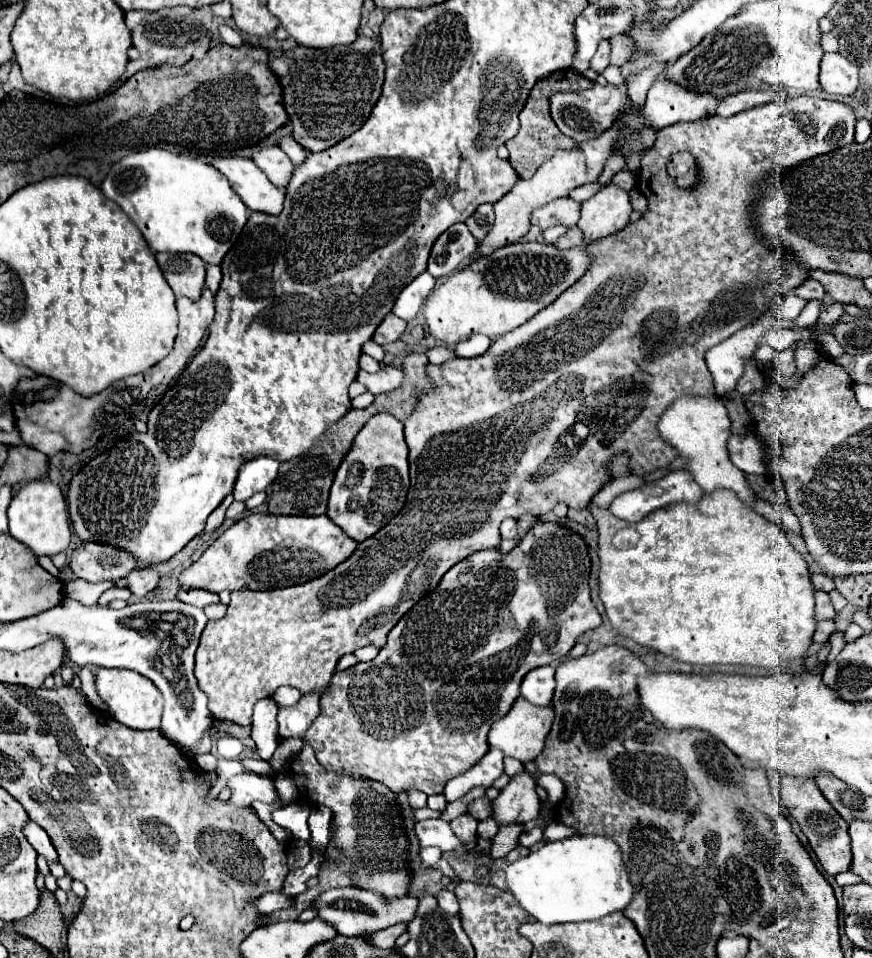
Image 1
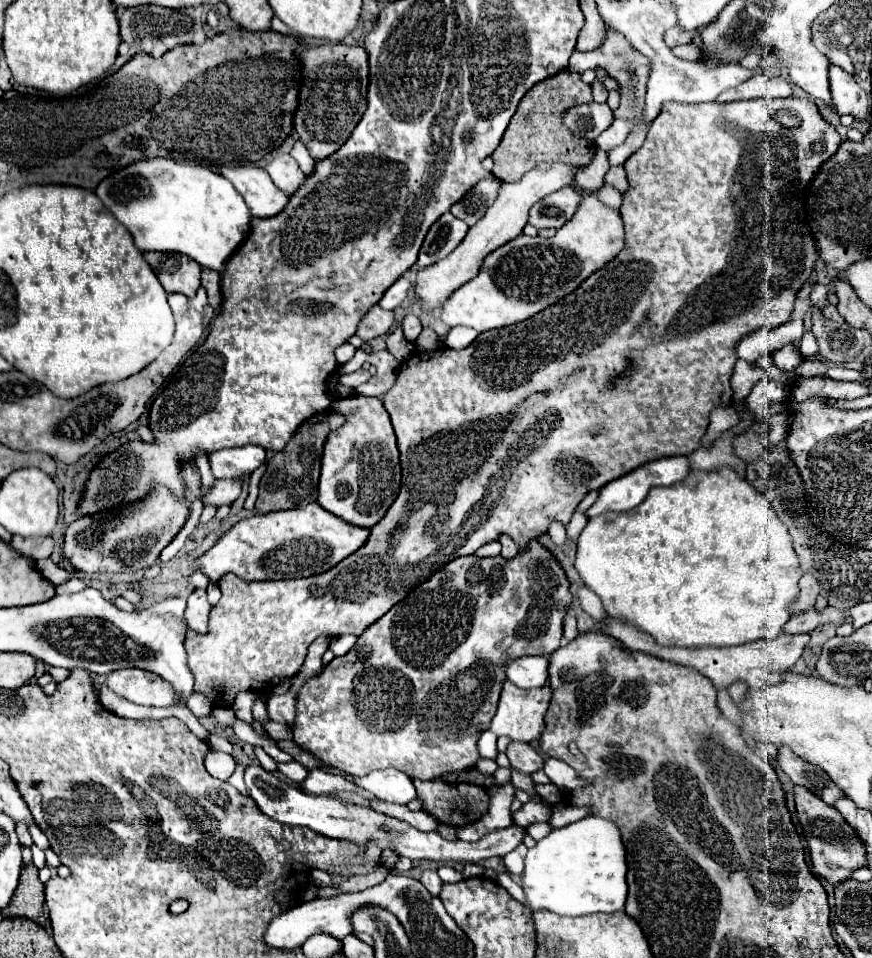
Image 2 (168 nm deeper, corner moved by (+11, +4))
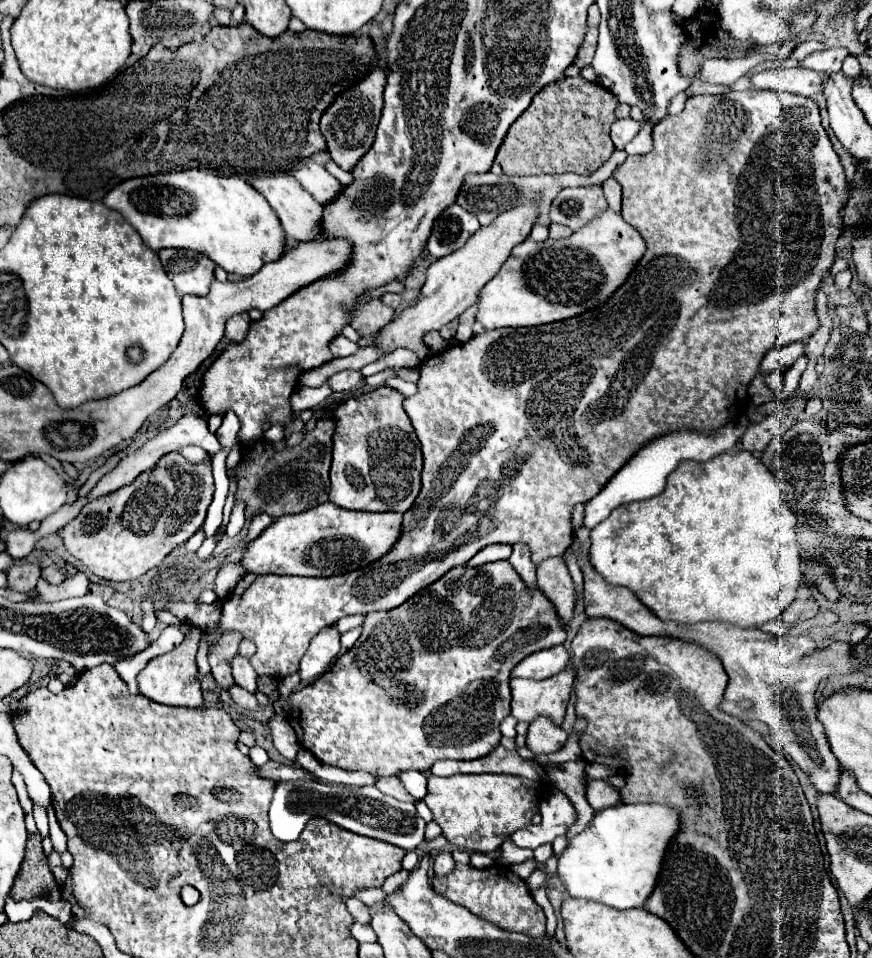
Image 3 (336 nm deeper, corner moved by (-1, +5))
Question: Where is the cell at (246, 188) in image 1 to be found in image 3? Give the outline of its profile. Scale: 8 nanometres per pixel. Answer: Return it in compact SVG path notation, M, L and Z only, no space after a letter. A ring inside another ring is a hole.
M268 174L268 176L250 176L248 182L266 196L268 204L276 212L278 220L282 222L282 228L286 232L286 238L290 242L306 242L306 240L318 240L322 236L320 220L322 220L322 206L298 184L294 176L288 174Z

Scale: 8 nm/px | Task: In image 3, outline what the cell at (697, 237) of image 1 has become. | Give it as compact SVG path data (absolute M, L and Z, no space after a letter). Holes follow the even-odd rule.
M744 90L726 92L716 96L692 96L686 106L676 116L666 116L652 130L654 148L644 156L628 156L626 162L616 168L614 178L622 186L622 218L634 226L638 232L646 232L646 252L636 268L630 272L626 282L592 312L580 316L544 324L538 328L500 328L486 330L472 340L452 346L446 352L430 356L420 366L418 392L404 400L404 410L416 430L422 446L424 468L422 468L422 490L416 496L412 508L404 514L400 540L386 552L380 560L368 564L366 568L354 570L350 574L330 576L330 578L300 578L300 576L254 576L246 574L234 588L234 592L222 604L222 614L218 626L206 632L208 650L214 648L216 640L224 632L240 632L244 638L256 644L256 654L250 656L250 664L258 676L272 676L284 680L286 676L298 672L300 658L308 650L310 640L326 626L336 624L342 616L392 610L404 604L422 588L430 586L442 578L448 570L466 564L476 552L490 544L516 544L524 542L530 546L532 560L540 564L546 558L562 556L574 540L572 530L572 508L578 502L588 502L594 498L612 476L648 442L664 434L678 430L696 430L702 434L714 434L724 428L732 418L740 416L746 404L746 386L756 376L762 356L770 348L778 348L796 340L804 340L818 328L818 318L814 310L816 290L834 262L834 246L842 234L842 208L846 202L846 174L842 160L834 150L826 130L820 124L818 104L810 98L776 92L776 90Z

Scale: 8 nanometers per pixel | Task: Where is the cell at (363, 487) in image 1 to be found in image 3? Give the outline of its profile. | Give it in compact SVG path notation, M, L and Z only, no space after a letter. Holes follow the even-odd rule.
M380 386L348 398L334 412L336 432L330 468L330 502L346 510L404 514L420 492L422 452L416 432L402 408L404 396Z

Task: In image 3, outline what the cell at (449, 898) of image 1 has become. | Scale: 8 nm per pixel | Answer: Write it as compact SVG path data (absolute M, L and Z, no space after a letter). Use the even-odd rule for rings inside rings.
M442 850L442 852L436 856L434 864L432 864L434 874L436 874L436 876L448 876L448 872L452 872L452 868L456 868L456 862L454 862L452 854L450 854L448 850Z

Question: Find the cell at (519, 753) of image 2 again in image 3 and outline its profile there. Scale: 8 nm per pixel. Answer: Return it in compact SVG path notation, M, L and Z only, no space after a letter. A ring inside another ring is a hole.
M536 718L526 734L526 746L532 754L552 754L564 746L568 734L546 718Z

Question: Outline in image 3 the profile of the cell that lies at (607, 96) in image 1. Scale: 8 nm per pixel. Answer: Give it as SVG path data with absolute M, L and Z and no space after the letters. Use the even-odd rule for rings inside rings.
M618 118L612 124L612 142L618 150L624 150L624 146L640 132L642 124L632 120L632 118Z

